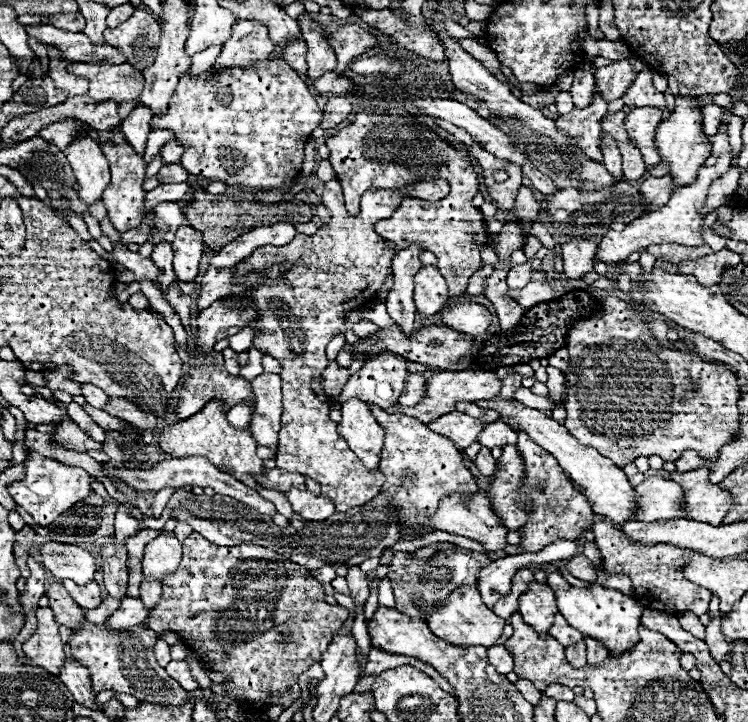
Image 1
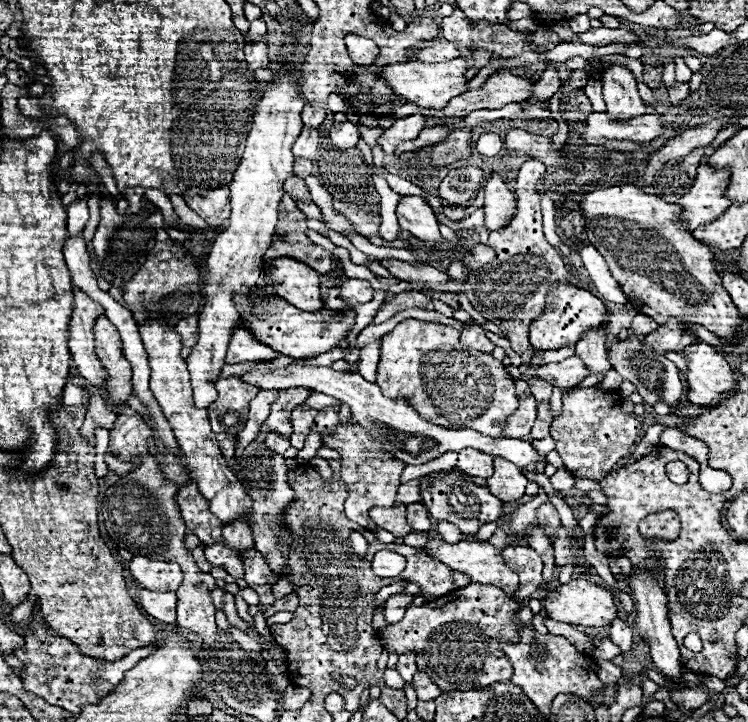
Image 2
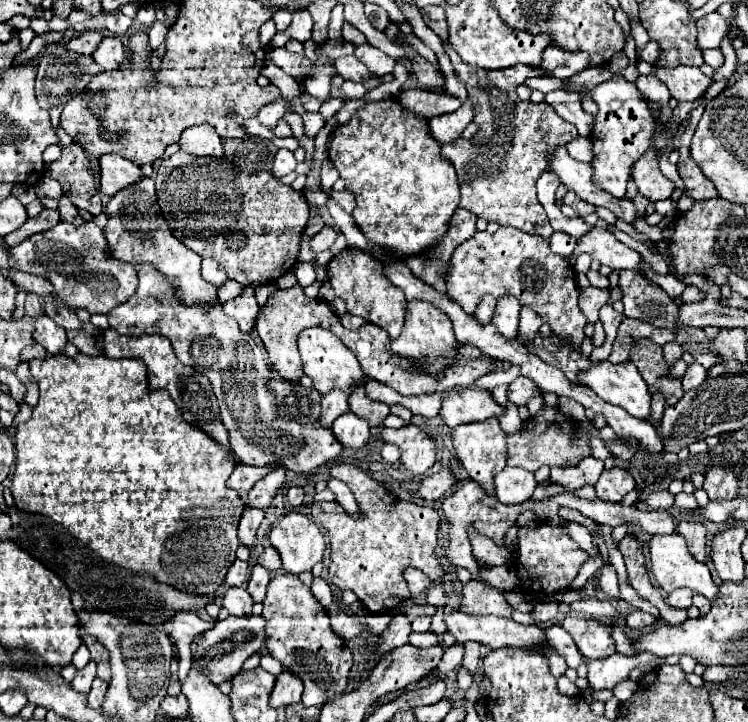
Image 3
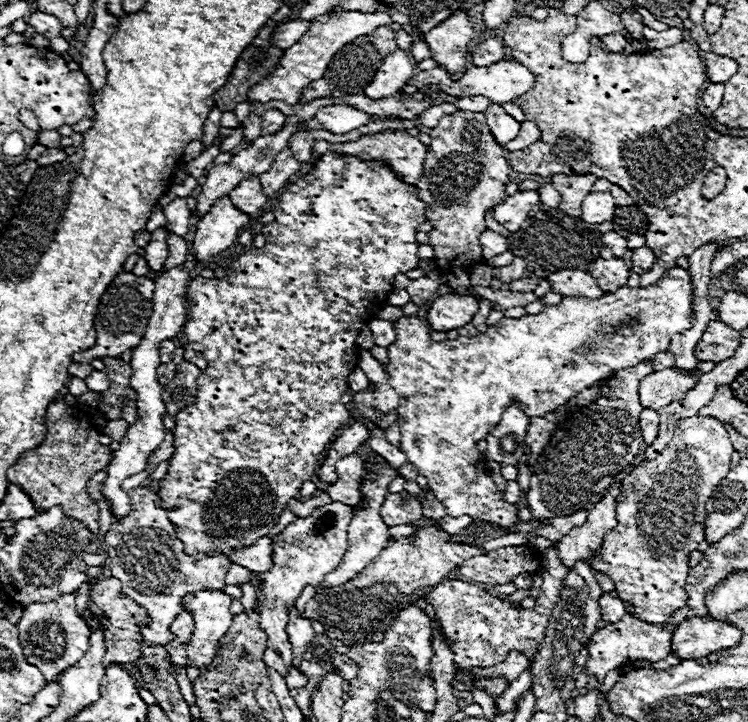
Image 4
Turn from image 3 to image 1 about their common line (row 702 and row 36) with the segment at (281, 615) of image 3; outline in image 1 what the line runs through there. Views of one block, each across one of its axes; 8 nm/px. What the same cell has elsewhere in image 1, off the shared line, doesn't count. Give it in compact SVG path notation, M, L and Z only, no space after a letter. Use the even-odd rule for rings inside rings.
M308 14L300 16L300 28L302 28L302 40L308 44L308 78L314 82L326 72L334 72L336 68L336 56L334 50L326 44L326 36L320 28L314 26L312 18Z

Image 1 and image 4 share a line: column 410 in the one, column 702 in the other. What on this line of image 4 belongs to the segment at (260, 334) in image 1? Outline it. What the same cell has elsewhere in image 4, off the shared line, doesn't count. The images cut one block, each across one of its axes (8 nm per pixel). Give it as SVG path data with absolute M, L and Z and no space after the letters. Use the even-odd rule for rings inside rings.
M720 166L712 168L712 170L708 172L708 176L706 176L706 180L704 180L702 196L708 198L708 200L712 200L714 196L718 196L718 194L722 192L724 184L726 184L726 172L724 172L724 168L720 168Z

